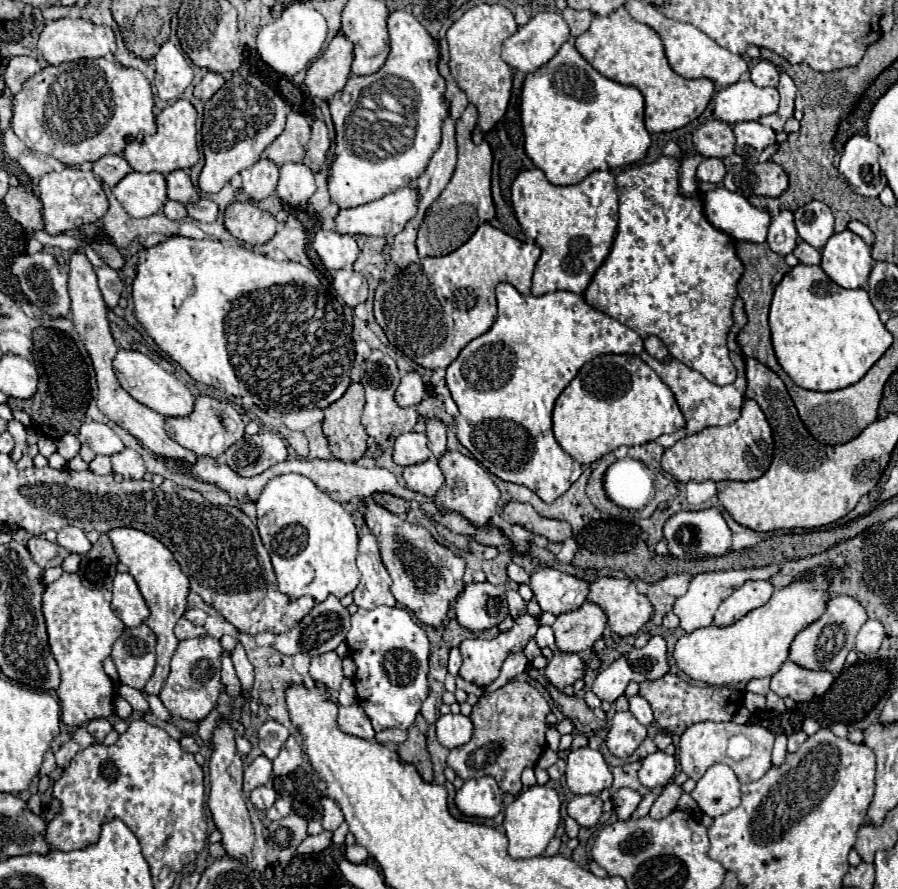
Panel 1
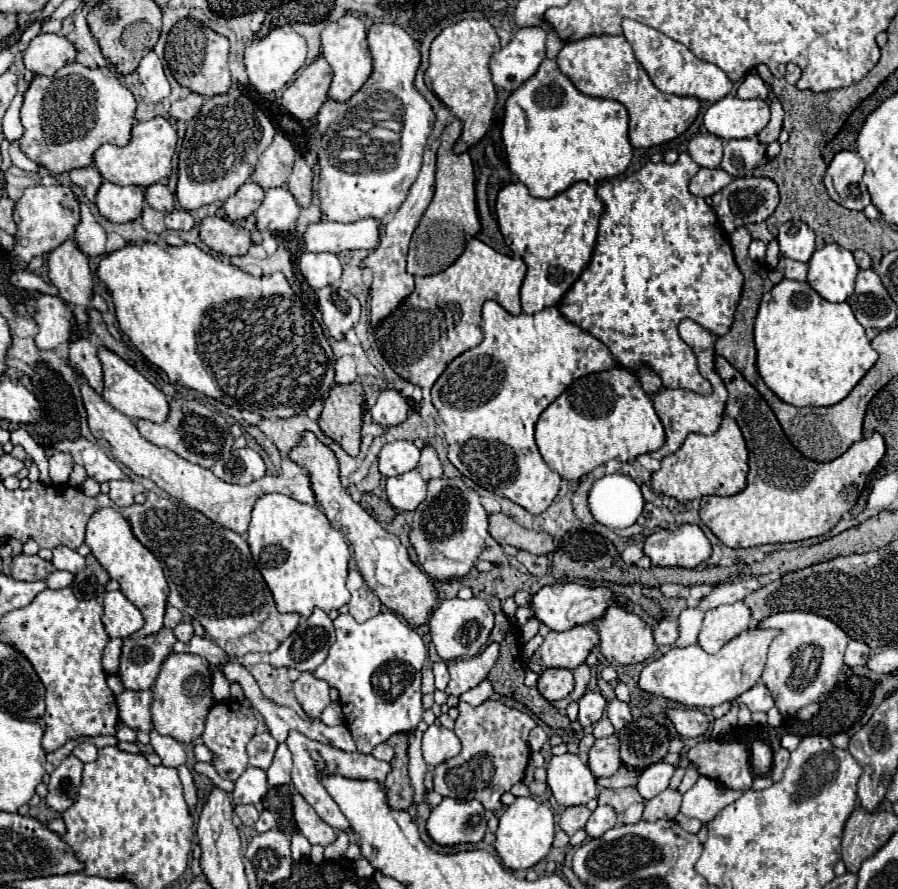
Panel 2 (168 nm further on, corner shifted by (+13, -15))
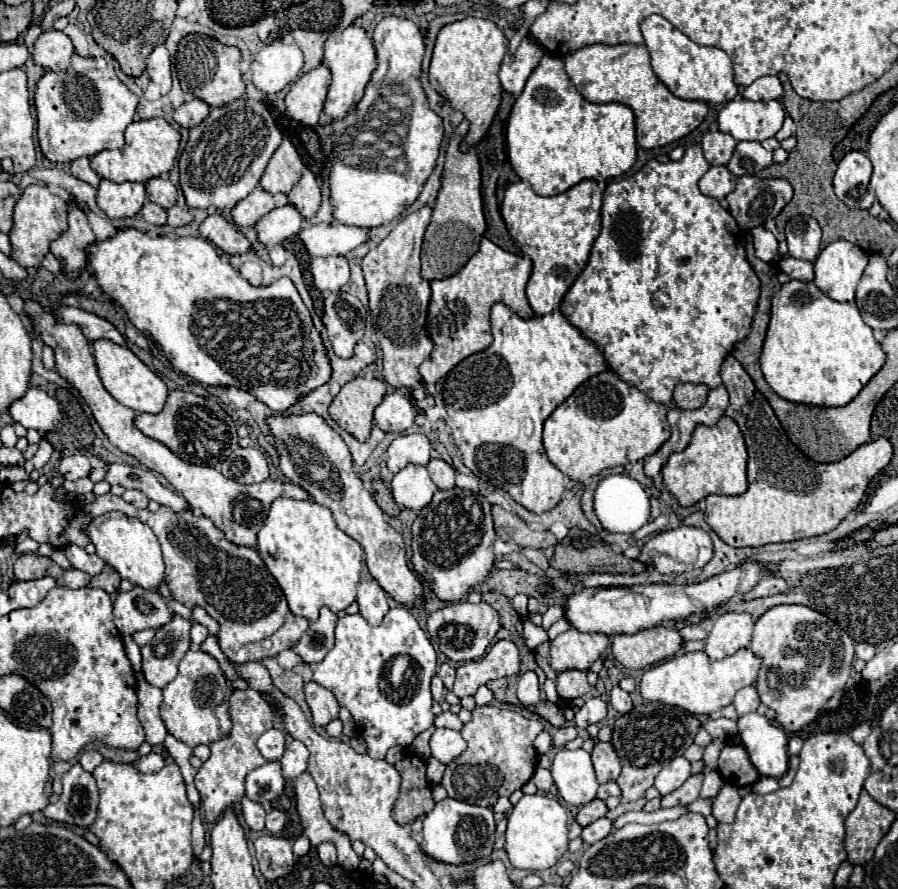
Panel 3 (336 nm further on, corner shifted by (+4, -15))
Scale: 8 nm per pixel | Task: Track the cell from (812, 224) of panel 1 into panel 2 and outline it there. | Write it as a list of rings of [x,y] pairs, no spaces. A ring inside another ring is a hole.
[[[787,221],[779,227],[777,235],[781,255],[807,263],[815,251],[815,233],[803,221]]]

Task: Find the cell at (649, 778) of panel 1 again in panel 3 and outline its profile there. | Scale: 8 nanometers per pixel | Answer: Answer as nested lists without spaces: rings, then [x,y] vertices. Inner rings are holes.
[[[676,757],[672,763],[662,767],[662,771],[656,775],[654,787],[662,795],[668,795],[688,779],[688,771],[690,771],[690,761],[686,757]]]

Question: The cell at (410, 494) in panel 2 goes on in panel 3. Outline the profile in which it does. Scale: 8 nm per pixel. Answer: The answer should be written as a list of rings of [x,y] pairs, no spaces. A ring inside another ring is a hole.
[[[408,465],[392,479],[392,495],[400,507],[422,509],[432,501],[436,491],[438,487],[422,465]]]

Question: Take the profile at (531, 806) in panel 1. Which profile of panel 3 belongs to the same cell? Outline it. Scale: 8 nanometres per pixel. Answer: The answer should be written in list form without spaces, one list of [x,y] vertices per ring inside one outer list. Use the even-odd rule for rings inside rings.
[[[522,795],[508,817],[506,853],[510,863],[518,869],[548,869],[568,851],[568,817],[564,807],[548,795]]]

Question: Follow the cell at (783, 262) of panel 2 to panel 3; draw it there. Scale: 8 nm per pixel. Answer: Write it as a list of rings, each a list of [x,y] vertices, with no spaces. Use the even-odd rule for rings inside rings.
[[[784,257],[780,261],[780,269],[790,277],[798,281],[812,281],[814,279],[814,265],[810,261],[794,259],[794,257]]]

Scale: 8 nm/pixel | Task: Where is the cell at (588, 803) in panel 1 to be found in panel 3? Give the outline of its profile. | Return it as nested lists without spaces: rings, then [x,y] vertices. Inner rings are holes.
[[[594,799],[594,801],[590,801],[590,803],[586,803],[586,805],[580,807],[580,811],[578,811],[578,815],[576,815],[576,821],[578,821],[582,827],[586,827],[586,825],[590,825],[592,821],[604,817],[606,813],[608,813],[606,803],[600,801],[600,799]]]

